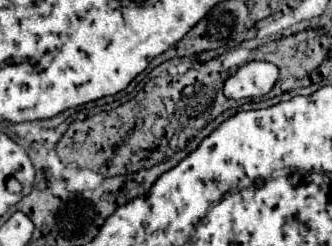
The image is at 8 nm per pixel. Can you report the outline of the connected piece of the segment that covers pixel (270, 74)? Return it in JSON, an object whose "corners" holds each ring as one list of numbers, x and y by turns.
{"corners":[[250,62,244,64,234,76,224,84,224,96,232,100,254,98,268,94,278,78,278,68,270,62]]}

